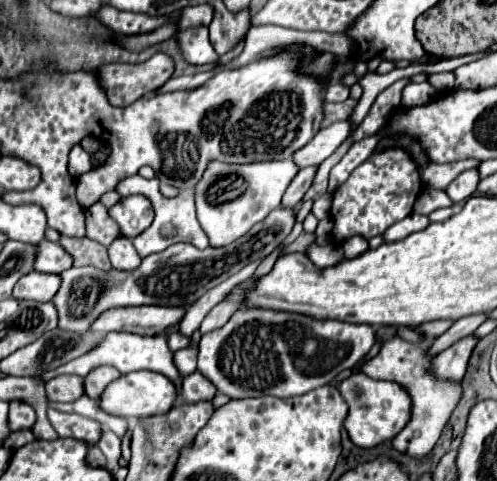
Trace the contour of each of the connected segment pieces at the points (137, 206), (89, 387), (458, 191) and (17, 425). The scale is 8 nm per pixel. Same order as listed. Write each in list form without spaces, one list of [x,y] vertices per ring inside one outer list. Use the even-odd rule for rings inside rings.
[[[131,195],[117,203],[115,207],[111,207],[109,215],[119,223],[123,235],[133,239],[151,225],[153,207],[143,195]]]
[[[97,367],[97,369],[91,369],[89,375],[85,377],[85,395],[91,397],[91,399],[99,399],[105,385],[109,385],[111,381],[115,381],[117,377],[121,377],[121,373],[113,367]]]
[[[477,169],[463,171],[459,177],[455,177],[455,179],[447,185],[445,193],[449,195],[449,199],[451,199],[453,203],[459,203],[459,201],[463,201],[463,199],[469,199],[469,197],[475,193],[475,189],[477,189],[479,179],[481,179],[481,177],[479,177],[479,171],[477,171]]]
[[[11,401],[11,405],[9,405],[11,431],[33,429],[33,425],[35,425],[35,409],[23,401]]]

